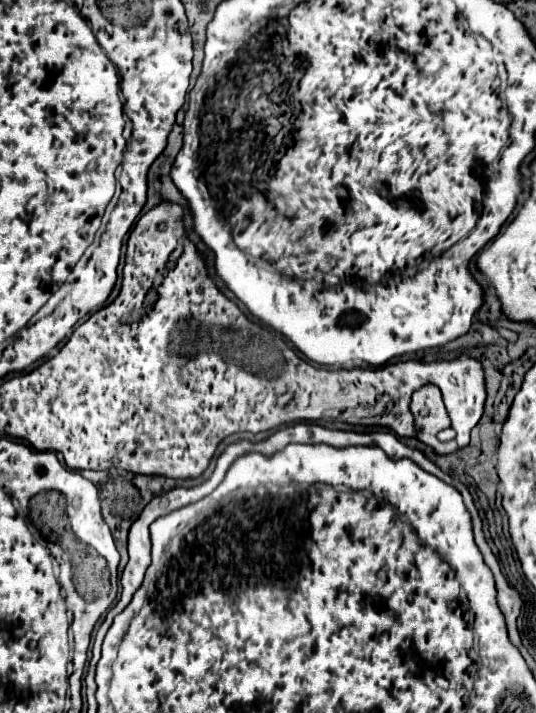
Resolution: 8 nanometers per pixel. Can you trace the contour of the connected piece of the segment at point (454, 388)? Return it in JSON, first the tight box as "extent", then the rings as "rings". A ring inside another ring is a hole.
{"extent":[367,356,485,450],"rings":[[[461,356],[457,360],[451,360],[451,362],[435,362],[435,364],[419,364],[419,362],[397,362],[397,364],[391,364],[391,366],[385,366],[381,368],[381,384],[379,384],[379,372],[375,370],[371,374],[371,380],[367,384],[367,388],[375,388],[379,390],[381,394],[393,394],[395,390],[415,390],[419,384],[425,384],[425,382],[435,382],[437,386],[441,386],[441,392],[443,392],[443,400],[445,400],[445,408],[447,408],[447,414],[451,418],[451,428],[457,432],[457,438],[455,438],[455,450],[461,448],[461,446],[467,446],[469,444],[469,432],[471,428],[479,422],[481,414],[483,414],[483,402],[485,402],[485,382],[483,382],[483,368],[481,364],[475,360],[475,358],[469,358],[469,356]],[[397,368],[397,376],[395,378],[401,378],[401,382],[407,382],[407,384],[401,384],[401,386],[393,386],[393,374]]]}

